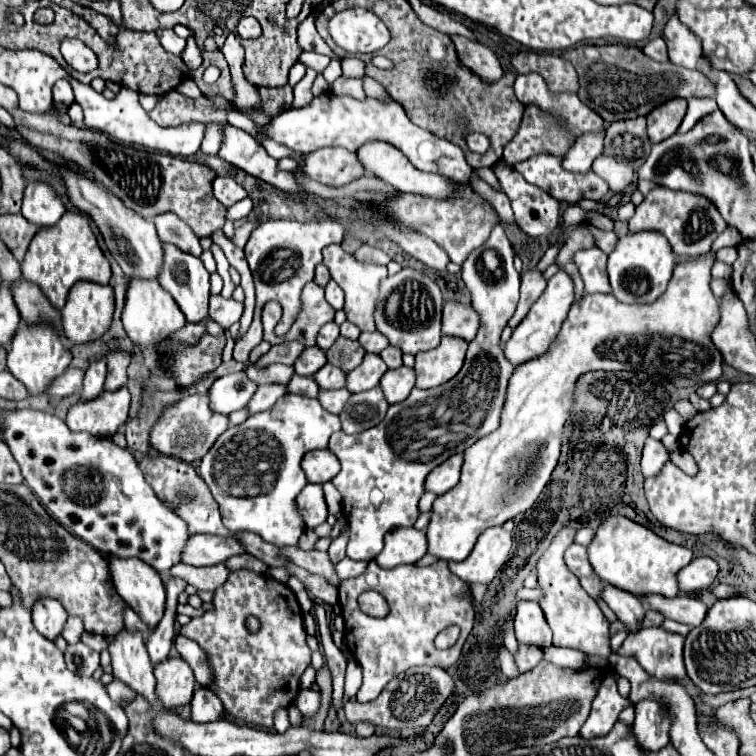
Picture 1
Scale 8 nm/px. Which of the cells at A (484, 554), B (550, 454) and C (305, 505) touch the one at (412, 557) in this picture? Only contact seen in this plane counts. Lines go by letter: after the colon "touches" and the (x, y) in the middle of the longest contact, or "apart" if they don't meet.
A: apart
B: touches (427, 540)
C: apart

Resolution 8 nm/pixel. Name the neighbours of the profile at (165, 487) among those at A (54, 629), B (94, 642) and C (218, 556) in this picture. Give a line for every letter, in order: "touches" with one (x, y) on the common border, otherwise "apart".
A: apart
B: apart
C: touches (211, 533)

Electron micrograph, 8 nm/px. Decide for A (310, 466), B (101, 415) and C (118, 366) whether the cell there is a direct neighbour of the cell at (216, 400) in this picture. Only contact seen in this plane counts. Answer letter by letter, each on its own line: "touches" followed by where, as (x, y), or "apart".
A: apart
B: apart
C: apart

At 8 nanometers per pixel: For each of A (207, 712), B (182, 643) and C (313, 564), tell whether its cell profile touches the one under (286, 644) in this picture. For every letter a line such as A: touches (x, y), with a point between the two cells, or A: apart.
A: touches (217, 698)
B: touches (203, 653)
C: apart

